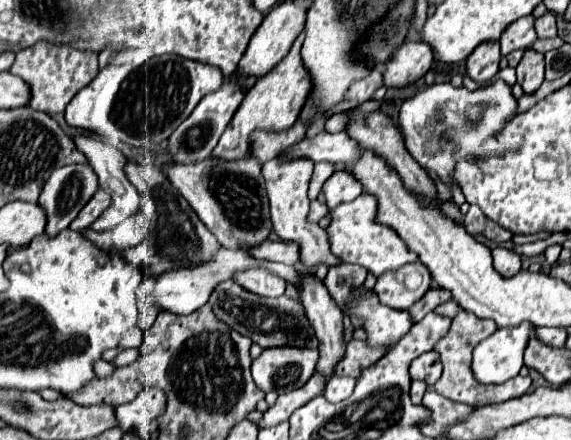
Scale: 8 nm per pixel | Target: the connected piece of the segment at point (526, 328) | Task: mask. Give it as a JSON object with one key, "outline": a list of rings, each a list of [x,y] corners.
{"outline":[[[532,323],[496,329],[474,349],[472,371],[480,383],[504,383],[516,377],[524,365],[524,351],[532,333]]]}

